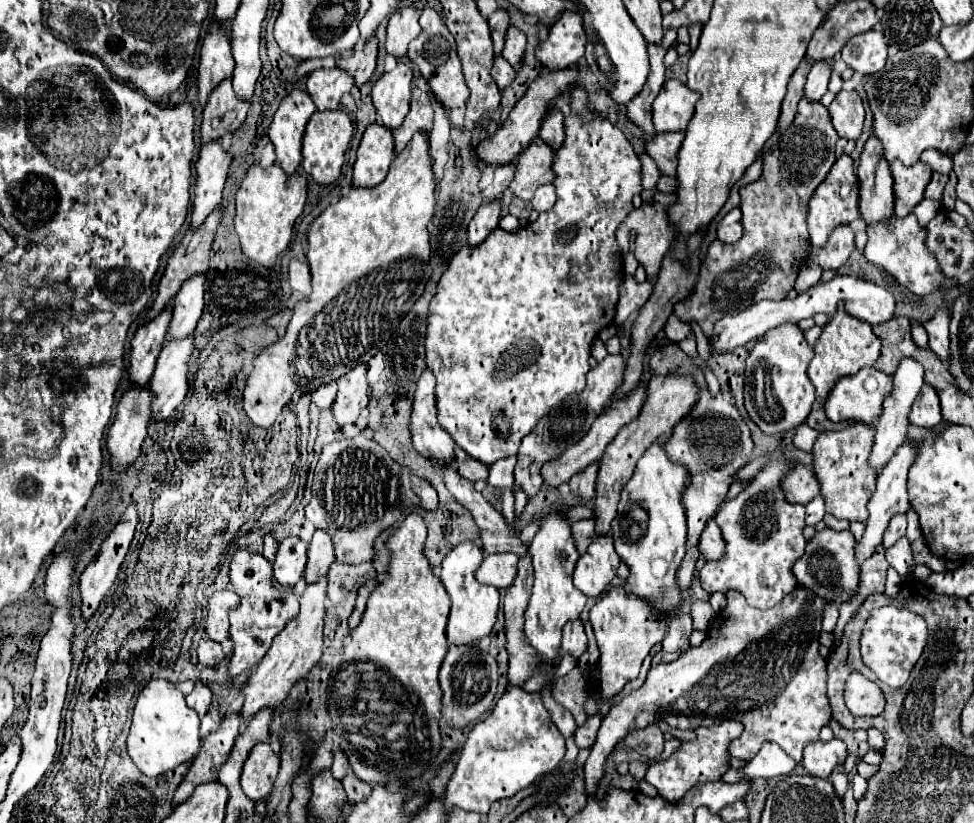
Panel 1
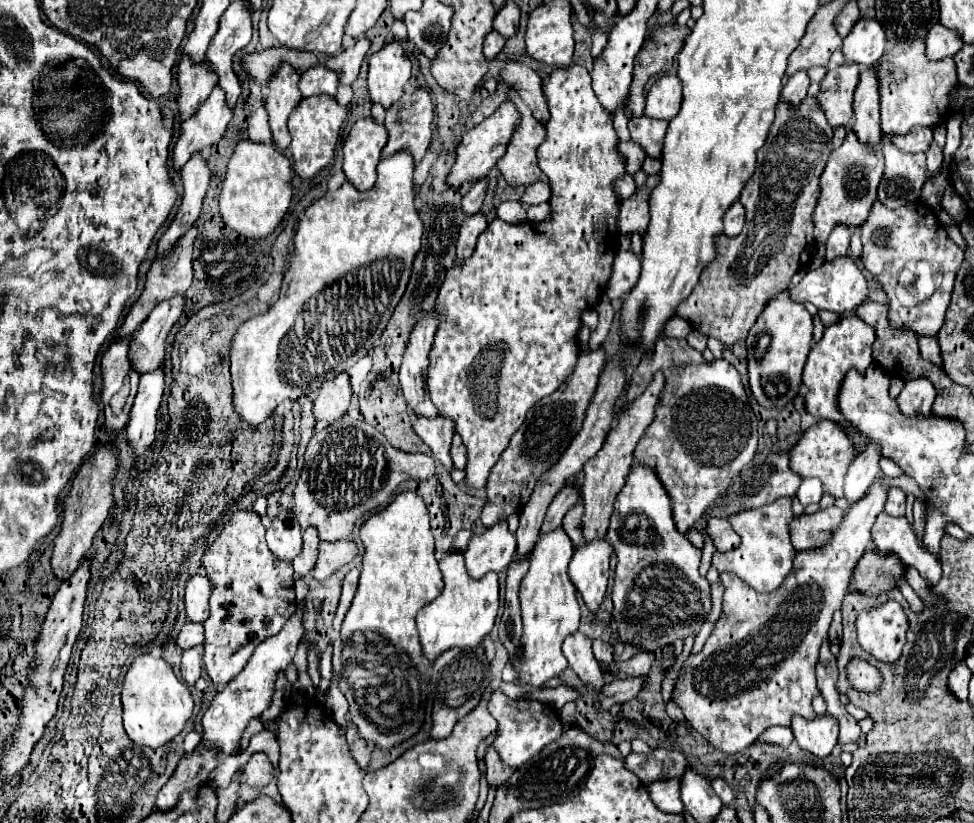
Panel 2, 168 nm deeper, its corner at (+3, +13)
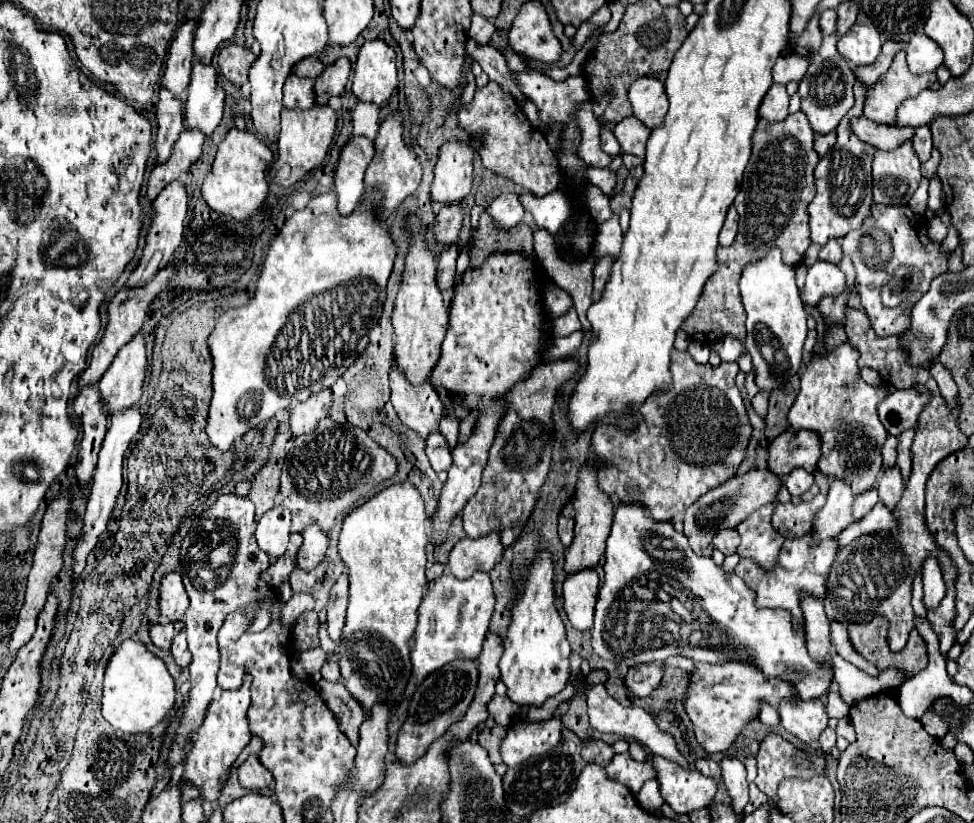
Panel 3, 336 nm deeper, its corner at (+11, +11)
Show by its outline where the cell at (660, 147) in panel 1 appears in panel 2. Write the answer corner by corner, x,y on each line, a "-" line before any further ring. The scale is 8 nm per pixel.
638,116
638,118
630,118
628,128
632,140
636,140
650,158
662,156
664,136
668,128
666,120
652,120
648,116

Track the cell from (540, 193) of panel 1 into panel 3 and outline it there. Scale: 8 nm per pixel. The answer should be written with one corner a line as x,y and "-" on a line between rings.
516,192
496,196
492,200
492,204
486,208
486,212
492,216
494,226
498,230
510,230
510,228
518,226
524,218
524,208
522,208

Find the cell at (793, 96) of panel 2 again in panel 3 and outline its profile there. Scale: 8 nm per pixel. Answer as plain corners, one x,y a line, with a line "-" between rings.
772,84
764,100
760,102
758,116
768,122
782,122
788,116
788,100
790,96
786,94
786,86

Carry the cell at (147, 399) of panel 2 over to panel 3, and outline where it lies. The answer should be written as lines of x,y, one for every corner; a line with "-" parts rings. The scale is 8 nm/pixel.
132,408
132,410
126,410
122,414
114,414
110,418
110,428
108,428
108,434
102,442
102,450
98,454
98,466
96,466
96,472
94,472
94,482
92,482
92,488
90,488
90,496
88,496
88,502
86,502
86,512
84,512
84,520
82,520
82,536
80,540
76,542
76,548
72,552
72,558
74,558
74,568
72,568
72,584
78,582
84,566
86,566
86,556
94,550
94,546
98,544
98,536
106,530
108,522
110,522
110,516
112,516
112,510
116,506
116,498
118,498
118,492
122,488
122,462
124,462
124,456
130,448
130,442
132,438
138,434
140,430
140,424
142,424
142,414
138,408

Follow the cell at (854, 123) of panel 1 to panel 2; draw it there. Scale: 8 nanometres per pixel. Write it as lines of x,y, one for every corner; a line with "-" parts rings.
856,64
830,68
826,78
822,80
818,102
824,108
824,114
832,128
850,126
854,118
852,102
854,102
854,90
858,86
858,80
860,80
860,72

